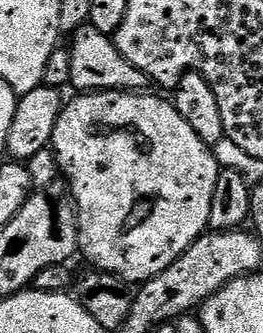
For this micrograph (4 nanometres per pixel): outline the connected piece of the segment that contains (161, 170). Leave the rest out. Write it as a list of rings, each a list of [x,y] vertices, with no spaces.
[[[150,91],[142,92],[85,92],[75,94],[64,103],[63,112],[59,115],[57,126],[53,130],[51,151],[55,153],[60,173],[71,189],[71,197],[79,210],[79,252],[100,272],[111,272],[120,280],[142,282],[152,280],[161,270],[173,266],[194,240],[198,240],[209,228],[209,212],[213,206],[213,192],[217,190],[217,178],[221,167],[215,160],[214,151],[189,127],[189,122],[177,114],[174,103],[170,99],[162,100],[159,96],[150,96]]]

